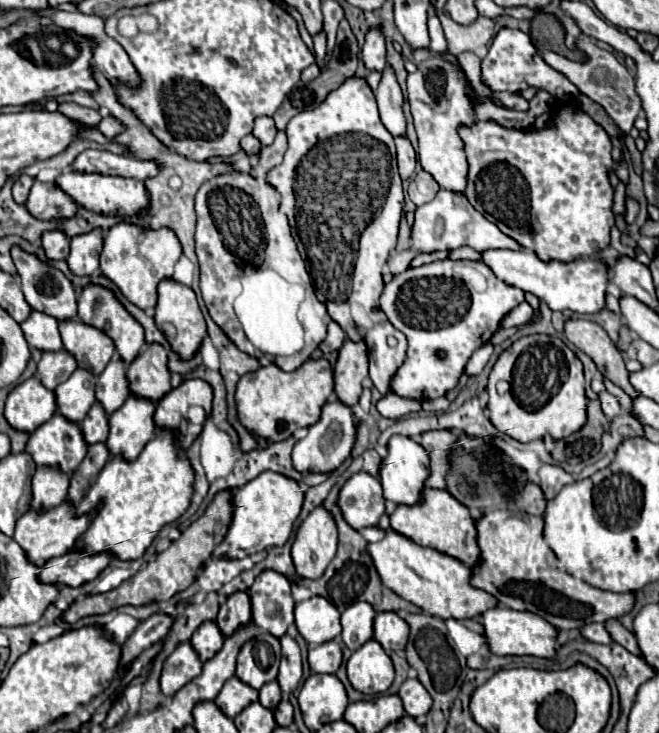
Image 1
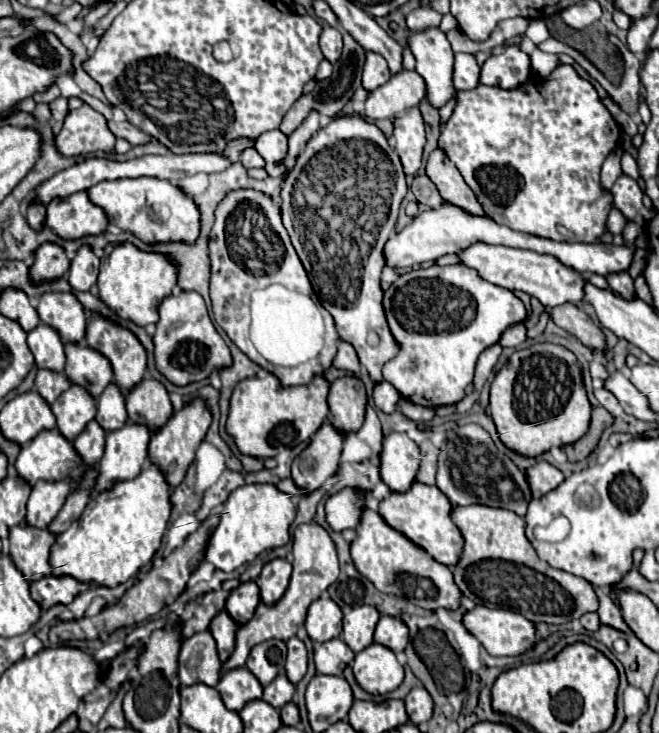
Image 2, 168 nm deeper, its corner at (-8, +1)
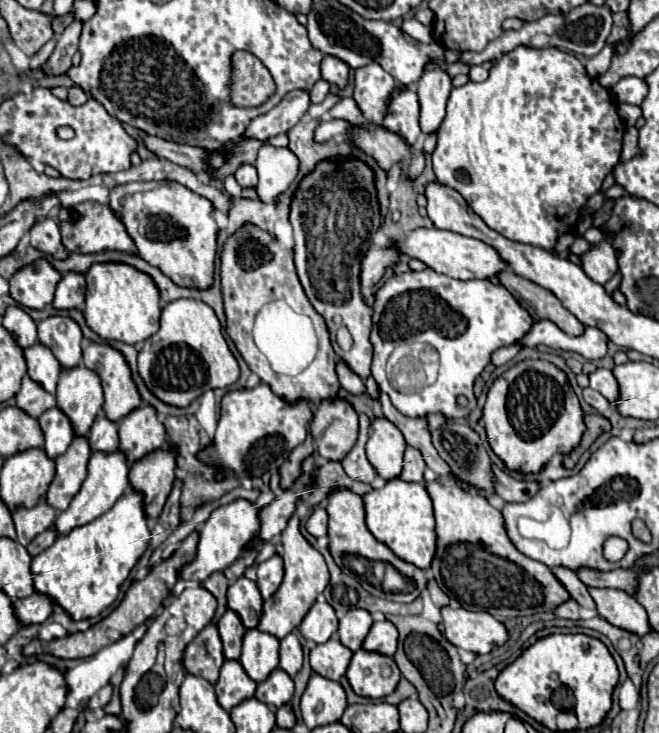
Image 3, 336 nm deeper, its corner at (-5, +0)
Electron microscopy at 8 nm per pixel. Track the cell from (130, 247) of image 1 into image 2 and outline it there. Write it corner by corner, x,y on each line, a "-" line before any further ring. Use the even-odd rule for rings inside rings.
124,242
116,244
108,260
102,260
98,274
98,298
120,318
132,320
138,326
148,326
158,322
160,302
172,294
176,288
178,268
160,254
140,252
136,246

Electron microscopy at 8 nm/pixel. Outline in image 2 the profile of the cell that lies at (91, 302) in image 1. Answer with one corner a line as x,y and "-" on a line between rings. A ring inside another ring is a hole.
92,316
88,330
86,330
86,344
110,360
112,372
114,372
114,384
120,388
124,396
126,392
130,392
130,388
134,388
134,384
140,384
144,380
146,350
130,330
120,328
100,316

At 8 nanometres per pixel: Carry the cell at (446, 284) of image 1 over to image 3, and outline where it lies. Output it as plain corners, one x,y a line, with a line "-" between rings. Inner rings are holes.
433,269
409,271
393,275
375,295
373,305
373,367
371,375
385,391
393,405
407,417
425,417
429,413
443,413
447,419
467,417
477,399
473,395
473,383
489,363
489,355
505,345
513,345
531,329
531,315
503,289
491,281
459,281
-
401,343
427,343
439,351
441,369
433,385
417,393
399,393
391,387
385,365
395,347
-
457,397
467,397
467,405
459,407

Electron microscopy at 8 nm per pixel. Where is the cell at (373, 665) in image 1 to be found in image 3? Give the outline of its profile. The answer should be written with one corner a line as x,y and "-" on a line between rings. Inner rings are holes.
359,649
353,653
353,659
347,669
347,679
357,695
381,699
395,691
399,683
399,669
393,657
-
383,667
389,667
389,675
383,673

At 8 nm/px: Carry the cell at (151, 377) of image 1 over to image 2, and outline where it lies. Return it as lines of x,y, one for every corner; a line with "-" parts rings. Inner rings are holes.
146,378
126,396
126,412
130,422
146,424
146,428
156,432
172,416
170,396
160,382

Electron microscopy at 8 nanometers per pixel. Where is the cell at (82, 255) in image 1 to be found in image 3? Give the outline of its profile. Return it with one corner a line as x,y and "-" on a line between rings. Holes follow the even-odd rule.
69,271
67,275
63,275
63,279
57,285
53,307
55,309
83,309
85,287
87,287
85,275
77,271

